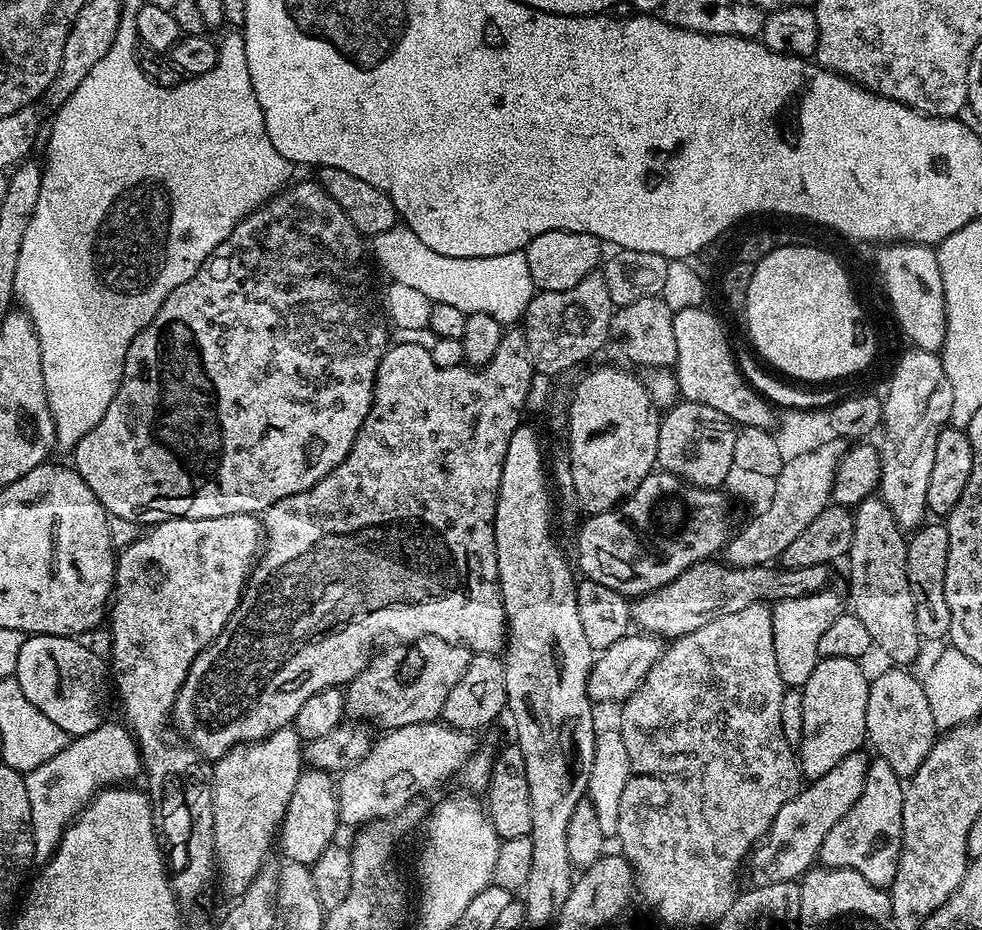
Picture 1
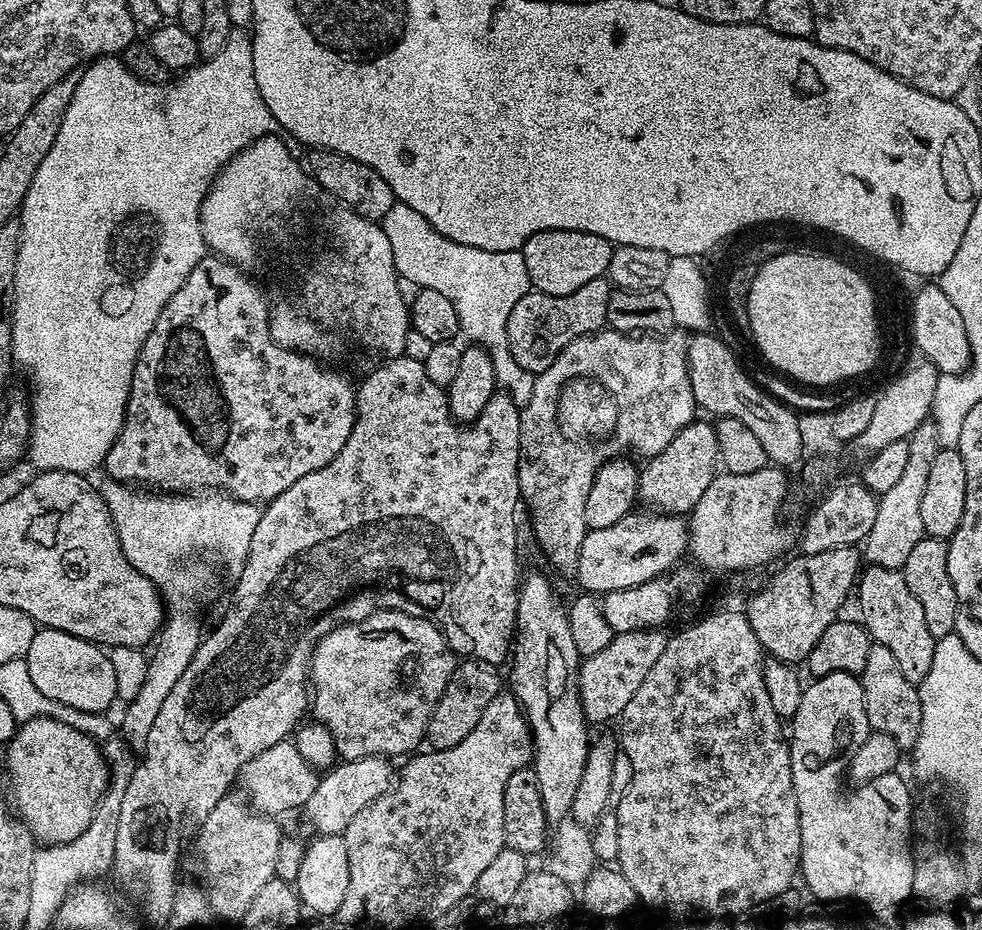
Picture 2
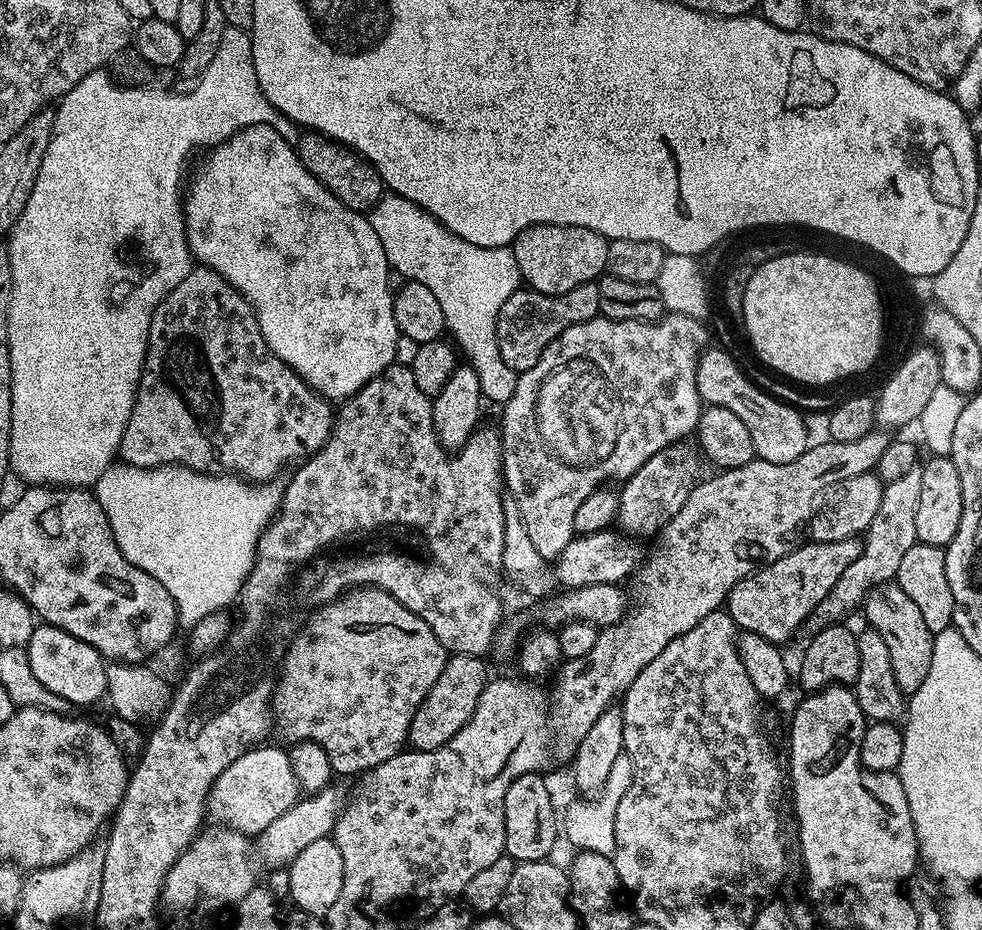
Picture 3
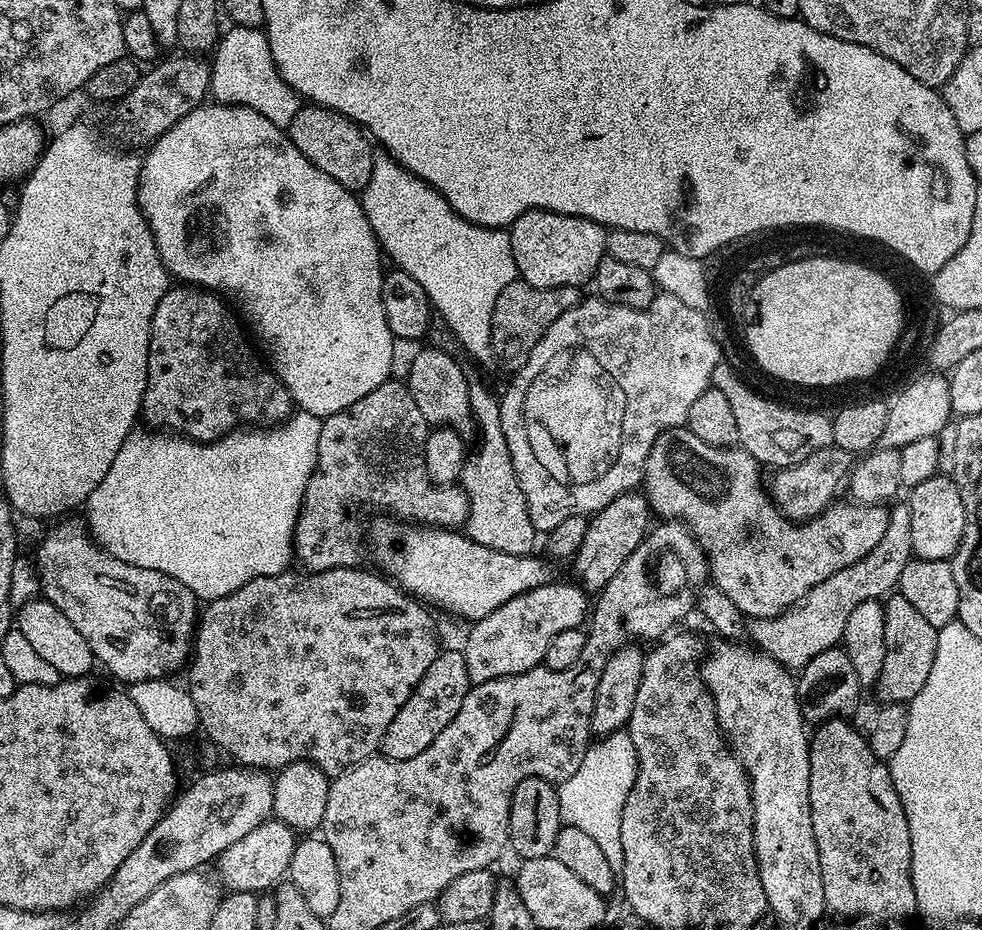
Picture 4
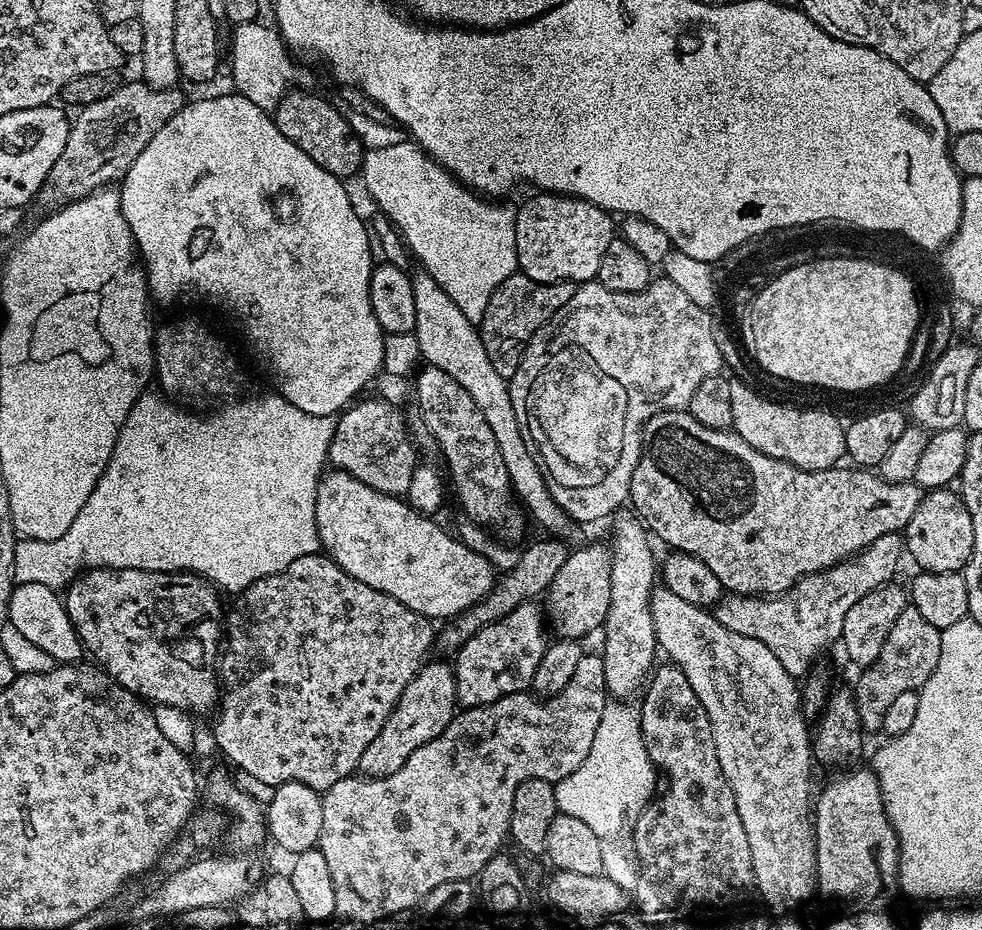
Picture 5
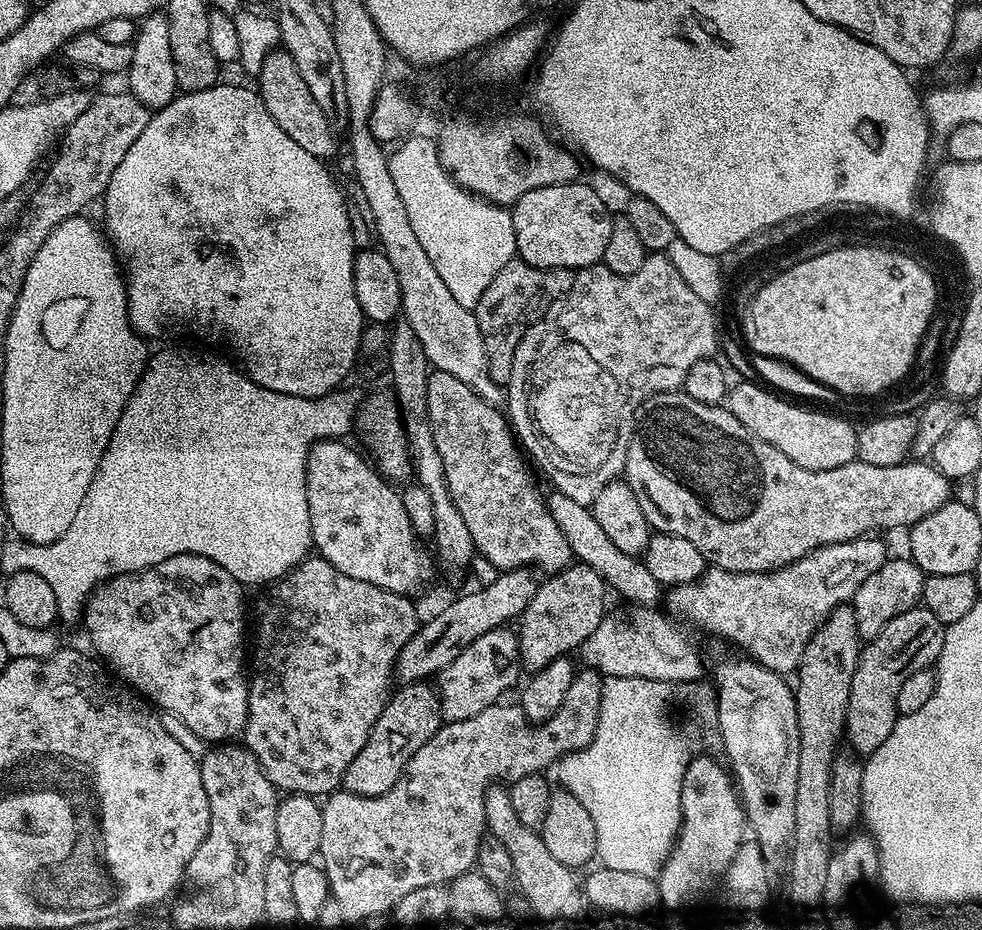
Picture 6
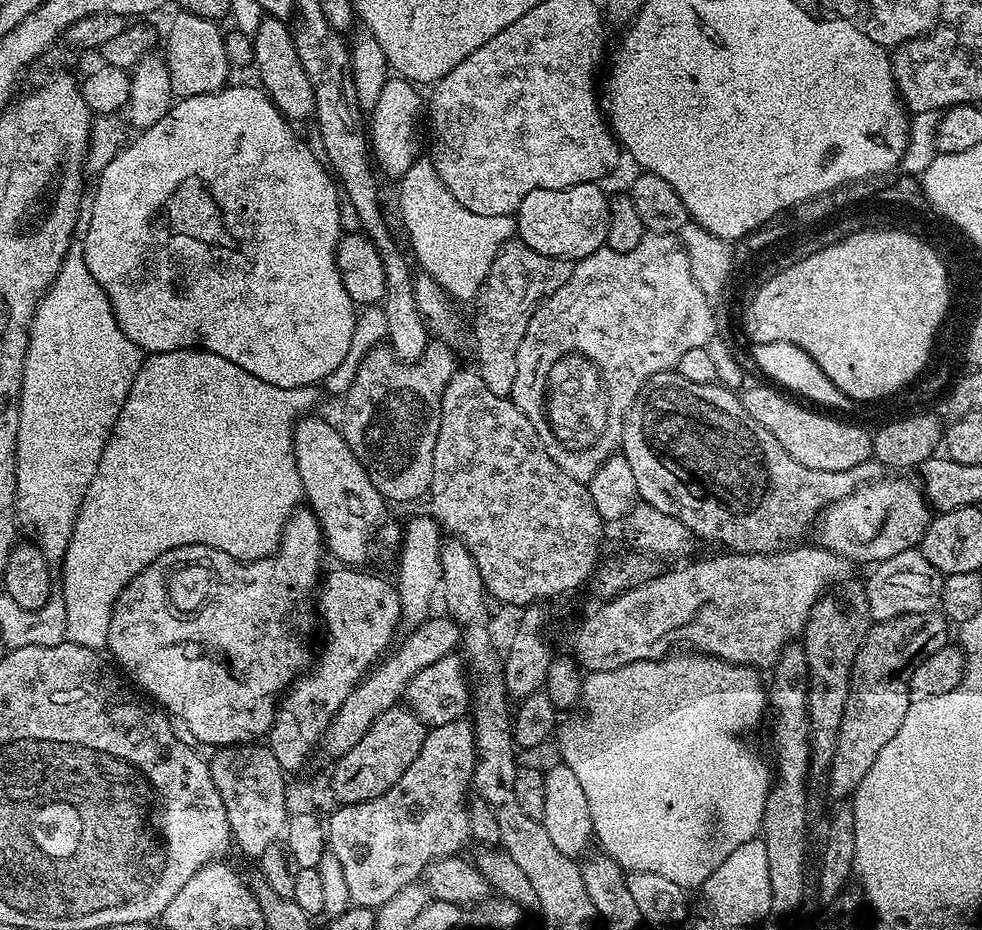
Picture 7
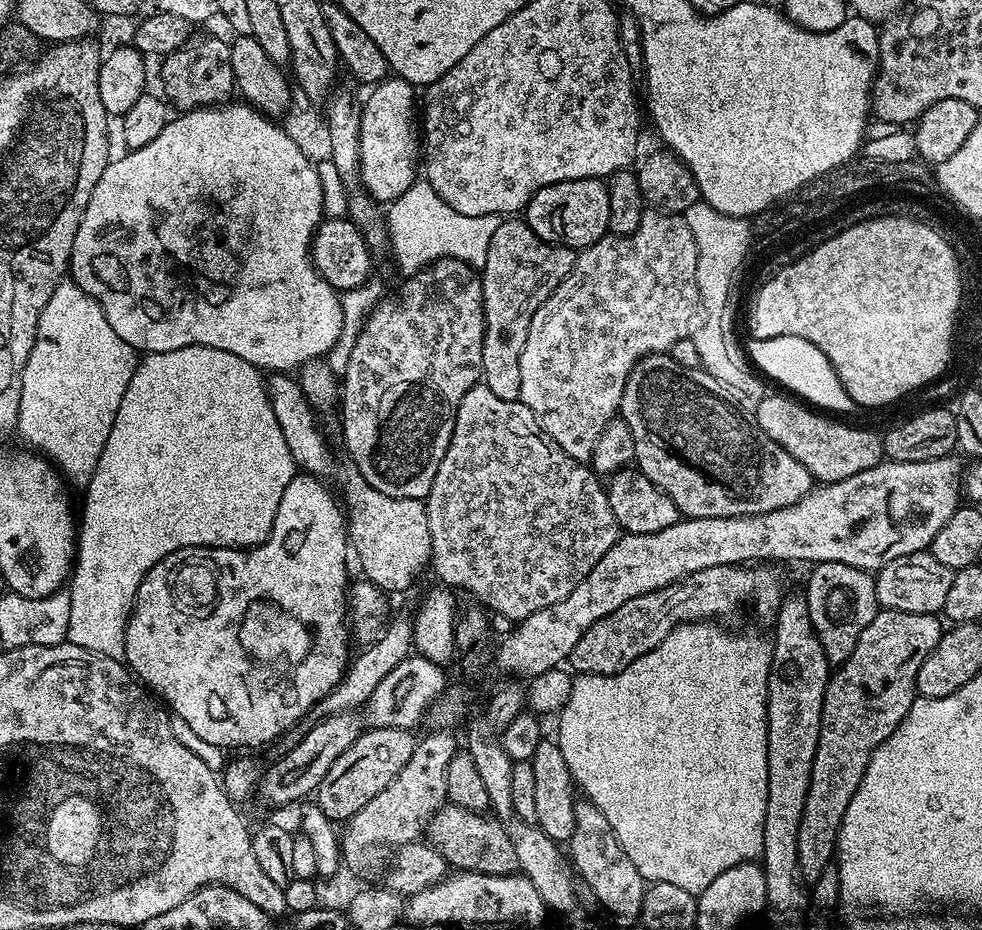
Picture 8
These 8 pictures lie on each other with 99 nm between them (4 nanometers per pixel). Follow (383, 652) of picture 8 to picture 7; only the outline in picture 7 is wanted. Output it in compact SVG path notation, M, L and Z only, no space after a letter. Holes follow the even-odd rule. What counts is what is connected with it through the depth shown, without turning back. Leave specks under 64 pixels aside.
M431 514L412 516L408 521L403 521L398 545L400 565L396 568L394 583L400 603L400 623L405 629L411 630L418 627L433 611L432 599L437 599L442 578L441 543L442 529Z

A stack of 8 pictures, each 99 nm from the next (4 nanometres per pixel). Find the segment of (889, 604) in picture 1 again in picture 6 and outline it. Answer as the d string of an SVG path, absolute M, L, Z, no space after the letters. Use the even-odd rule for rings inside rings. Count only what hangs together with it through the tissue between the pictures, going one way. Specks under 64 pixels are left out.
M917 606L890 618L880 633L861 647L843 729L846 744L849 744L847 747L857 757L872 756L874 750L878 750L878 746L890 738L890 730L894 730L898 719L898 689L906 682L906 678L910 678L910 674L918 674L918 670L923 668L932 668L940 659L944 629L945 625L940 624L928 608Z

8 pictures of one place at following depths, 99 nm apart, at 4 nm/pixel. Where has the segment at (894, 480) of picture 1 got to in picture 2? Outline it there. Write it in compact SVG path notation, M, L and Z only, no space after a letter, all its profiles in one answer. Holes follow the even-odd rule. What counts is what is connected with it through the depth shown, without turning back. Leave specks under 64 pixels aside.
M935 419L923 420L908 437L906 445L908 456L902 476L879 497L874 526L866 541L868 554L872 557L870 559L886 568L897 570L903 569L910 550L914 550L914 546L918 546L918 542L926 535L922 526L922 494L926 490L926 477L930 474L930 462L934 462L934 454L938 454L942 446Z

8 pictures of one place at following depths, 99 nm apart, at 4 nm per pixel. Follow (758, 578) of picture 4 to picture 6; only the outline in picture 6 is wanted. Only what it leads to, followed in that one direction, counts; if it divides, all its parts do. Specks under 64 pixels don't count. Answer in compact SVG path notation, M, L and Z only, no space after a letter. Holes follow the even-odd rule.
M684 390L655 393L651 397L651 404L652 409L648 413L646 413L647 411L643 413L636 431L632 434L623 475L626 477L628 485L633 488L634 494L637 495L638 503L642 506L642 513L648 519L649 527L656 532L669 532L678 538L686 538L686 542L694 542L694 546L698 546L698 550L702 550L705 561L713 568L731 572L773 572L779 568L785 568L787 564L798 562L798 558L808 556L814 549L827 544L846 544L860 539L861 536L879 533L876 532L879 528L907 530L922 518L926 518L926 514L934 514L934 510L938 510L954 496L953 481L946 479L936 469L936 465L931 462L870 466L857 458L846 466L838 466L834 470L806 470L802 466L790 462L790 458L786 458L786 454L782 454L782 450L762 442L762 438L758 438L753 432L746 430L746 426L742 426L742 422L738 422L738 418L734 418L734 414L729 412L727 407L700 402L690 398L687 391Z

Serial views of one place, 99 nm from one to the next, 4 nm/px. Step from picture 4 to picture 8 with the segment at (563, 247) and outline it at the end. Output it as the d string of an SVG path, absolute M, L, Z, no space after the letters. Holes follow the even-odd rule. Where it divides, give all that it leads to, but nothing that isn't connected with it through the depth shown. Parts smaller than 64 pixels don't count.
M603 179L599 180L567 180L546 186L538 190L531 198L527 208L523 209L523 219L528 221L530 230L538 234L547 244L561 244L564 248L583 250L598 242L608 232L610 222L610 198L608 186Z

